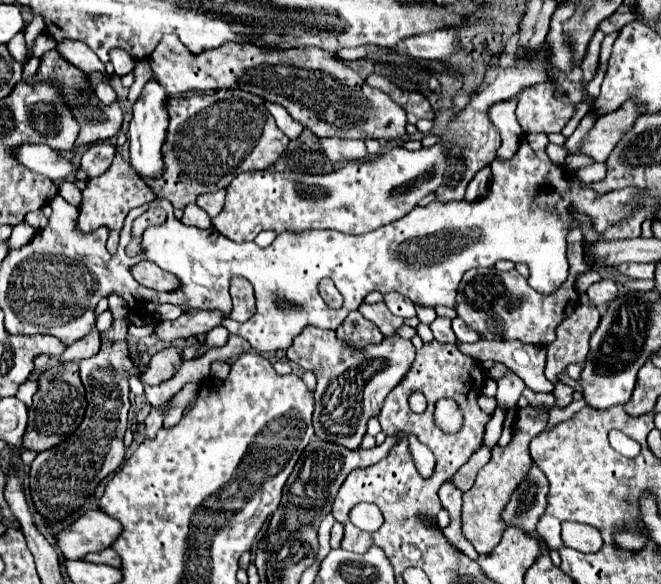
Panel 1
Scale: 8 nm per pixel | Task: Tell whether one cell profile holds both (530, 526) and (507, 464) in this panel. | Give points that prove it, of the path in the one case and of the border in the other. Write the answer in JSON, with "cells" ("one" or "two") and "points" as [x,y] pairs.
{"cells":"two","points":[[507,529],[501,521],[501,509],[504,509],[505,505],[508,504],[512,492],[524,479],[525,473],[528,473],[533,463]]}

